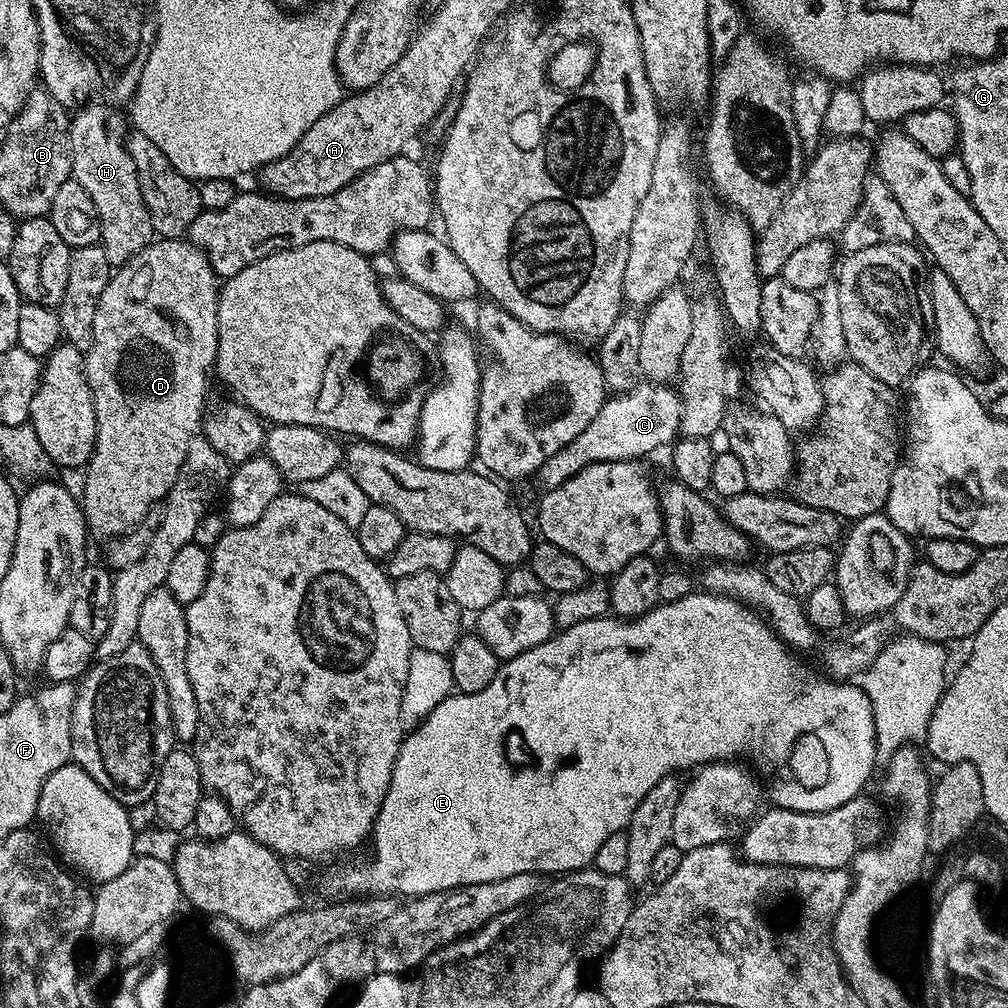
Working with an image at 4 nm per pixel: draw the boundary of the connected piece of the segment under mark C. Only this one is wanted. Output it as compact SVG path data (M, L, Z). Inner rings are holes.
M641 382L629 392L612 394L605 399L602 410L594 414L594 422L574 438L558 454L550 454L540 467L538 479L544 490L559 490L566 481L574 478L581 468L607 460L634 460L648 456L660 447L671 445L680 436L682 402L680 393L668 384Z

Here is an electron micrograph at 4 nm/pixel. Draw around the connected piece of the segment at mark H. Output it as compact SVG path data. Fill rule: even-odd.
M96 102L91 106L84 106L79 109L77 116L71 117L68 125L68 154L72 158L71 179L77 180L90 194L90 202L94 202L96 211L95 223L100 224L99 243L106 250L108 260L114 266L124 264L131 256L137 256L147 244L153 243L154 233L150 214L146 210L146 202L142 198L142 190L138 186L138 174L134 162L130 158L126 147L126 116L112 106L105 106Z

